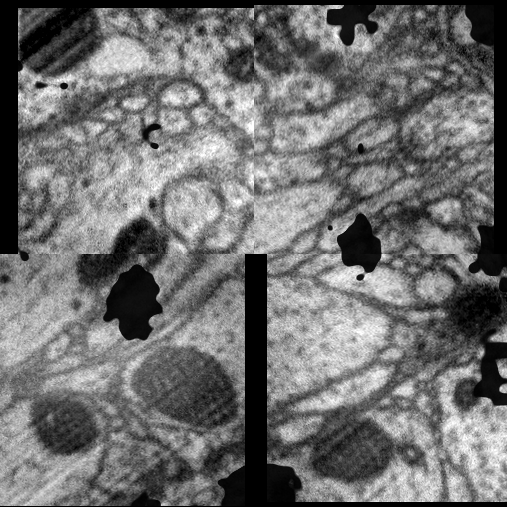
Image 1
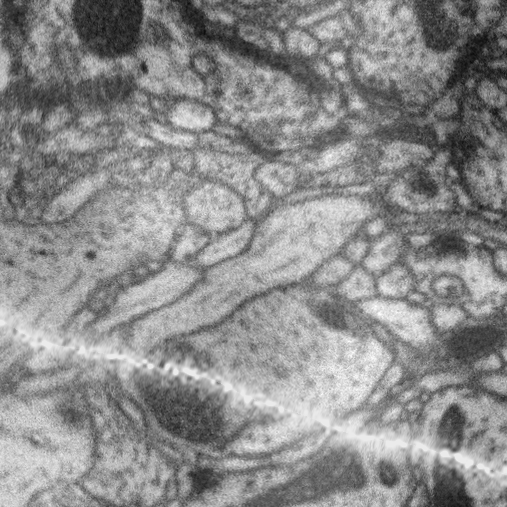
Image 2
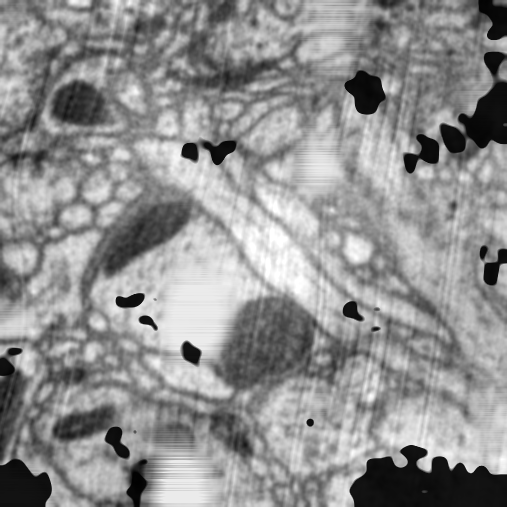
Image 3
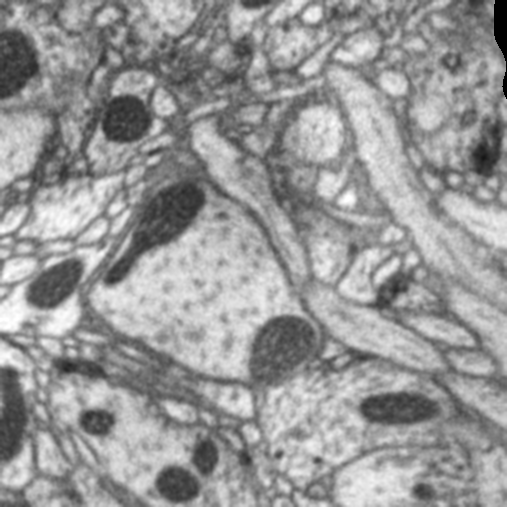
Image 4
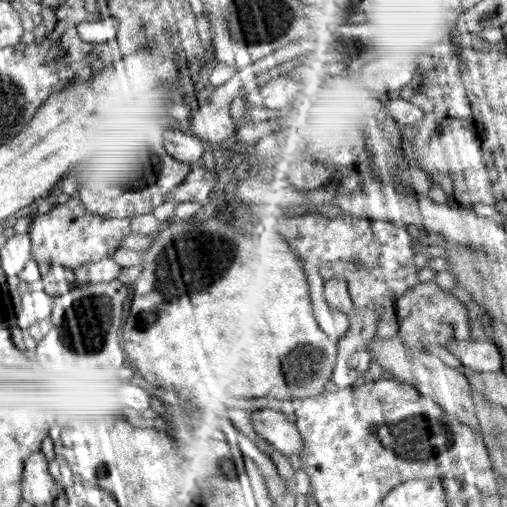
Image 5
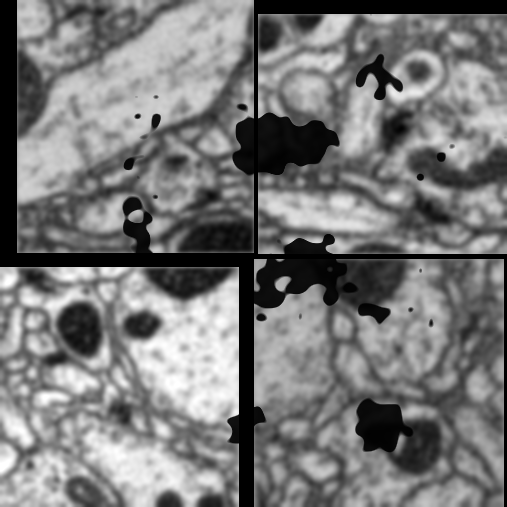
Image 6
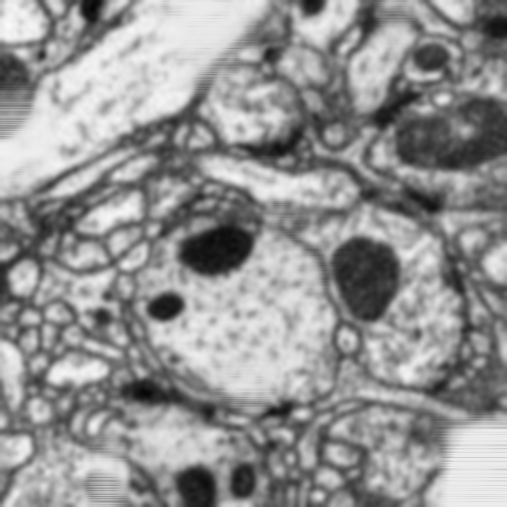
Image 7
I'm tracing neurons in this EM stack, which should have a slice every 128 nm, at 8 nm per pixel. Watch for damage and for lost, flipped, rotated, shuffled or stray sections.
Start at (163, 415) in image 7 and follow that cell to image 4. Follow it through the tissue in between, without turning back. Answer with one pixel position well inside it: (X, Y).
(193, 475)

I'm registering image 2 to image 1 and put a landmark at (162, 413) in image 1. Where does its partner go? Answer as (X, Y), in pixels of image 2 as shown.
(152, 418)

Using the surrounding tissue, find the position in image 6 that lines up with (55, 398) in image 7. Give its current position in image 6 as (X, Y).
(45, 402)

